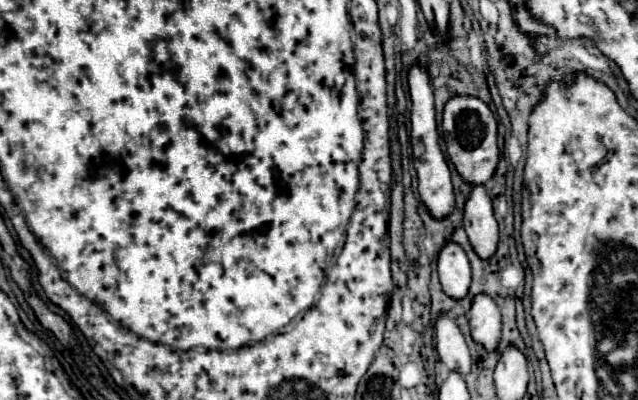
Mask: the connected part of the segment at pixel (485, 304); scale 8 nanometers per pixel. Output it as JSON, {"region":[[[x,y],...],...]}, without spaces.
{"region":[[[479,293],[473,297],[469,309],[469,325],[477,343],[481,343],[485,349],[497,347],[501,337],[501,311],[489,295]]]}

